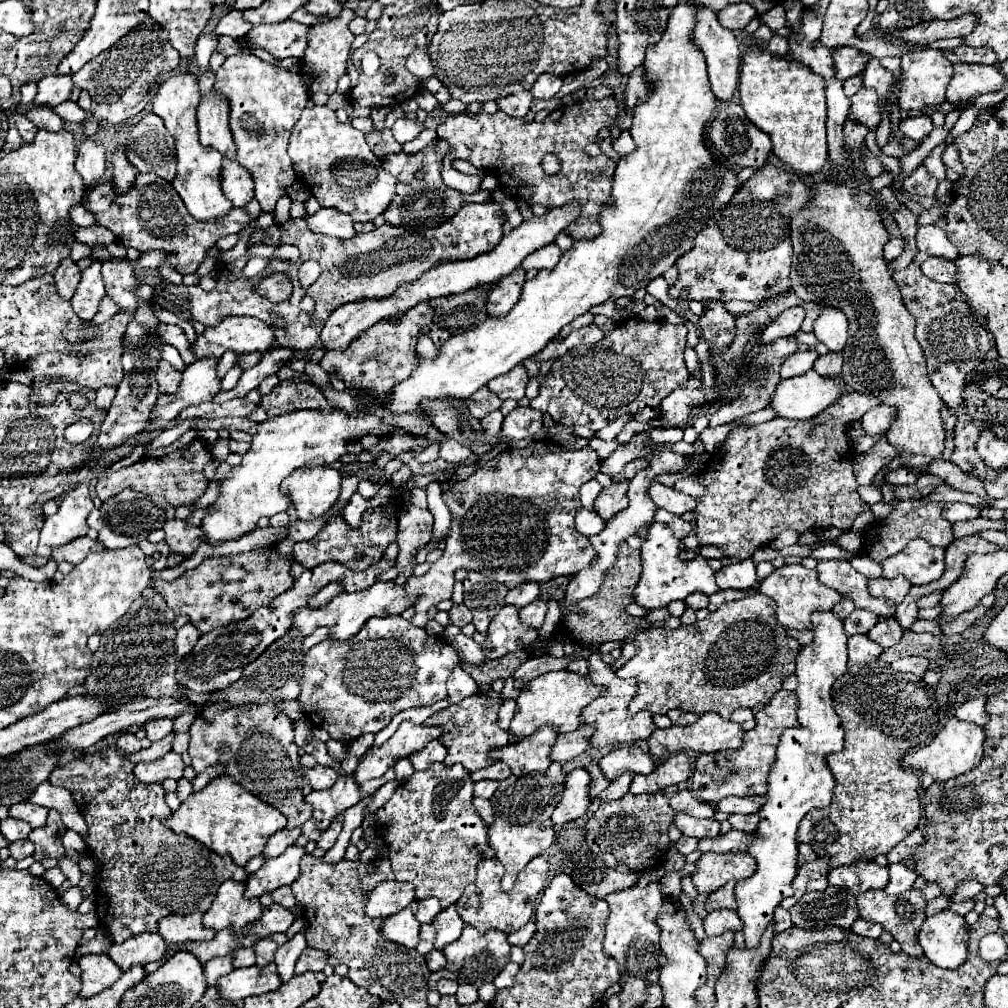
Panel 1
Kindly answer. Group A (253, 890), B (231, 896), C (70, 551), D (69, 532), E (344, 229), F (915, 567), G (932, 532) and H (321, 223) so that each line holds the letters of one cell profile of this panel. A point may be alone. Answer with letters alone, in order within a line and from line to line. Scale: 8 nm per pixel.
A
B
C
D
E H
F
G

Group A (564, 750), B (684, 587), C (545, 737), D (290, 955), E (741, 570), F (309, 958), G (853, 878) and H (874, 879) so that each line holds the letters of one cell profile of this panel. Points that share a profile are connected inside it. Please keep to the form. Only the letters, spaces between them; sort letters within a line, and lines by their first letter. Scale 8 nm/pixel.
A
B
C
D
E
F
G H

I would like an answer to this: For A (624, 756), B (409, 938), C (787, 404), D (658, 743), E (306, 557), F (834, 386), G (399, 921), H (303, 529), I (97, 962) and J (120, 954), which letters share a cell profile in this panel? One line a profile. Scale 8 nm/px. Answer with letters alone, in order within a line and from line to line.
A
B G
C F
D
E
H
I
J

